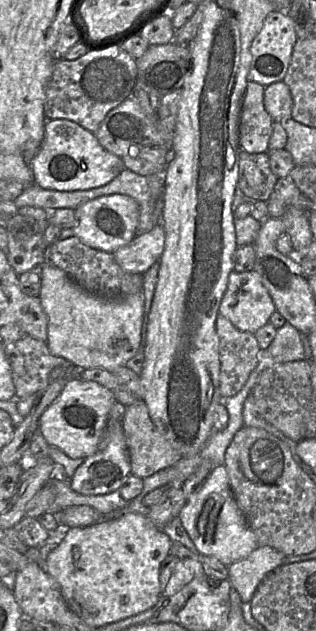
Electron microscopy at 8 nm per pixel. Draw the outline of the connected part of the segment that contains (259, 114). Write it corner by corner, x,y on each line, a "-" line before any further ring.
248,81
239,120
239,145
248,153
269,151
273,119
264,106
265,86

